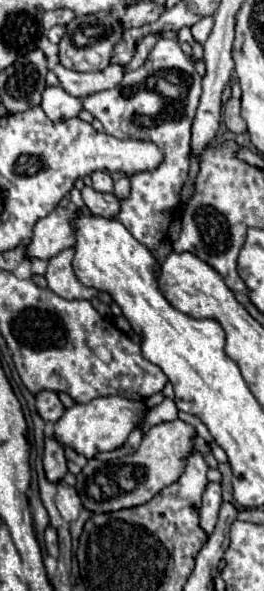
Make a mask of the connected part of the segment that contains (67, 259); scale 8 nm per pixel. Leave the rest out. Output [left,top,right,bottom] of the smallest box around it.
[45,248,97,300]

